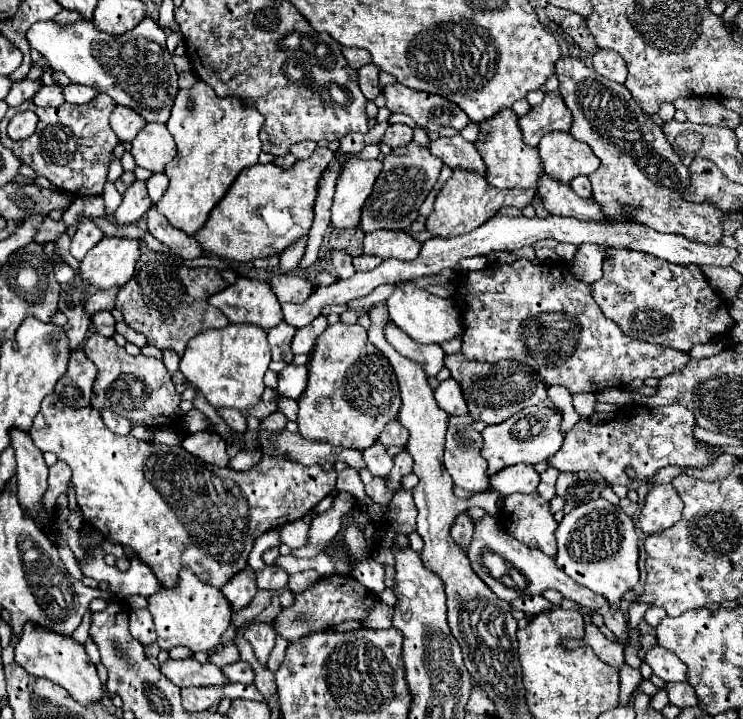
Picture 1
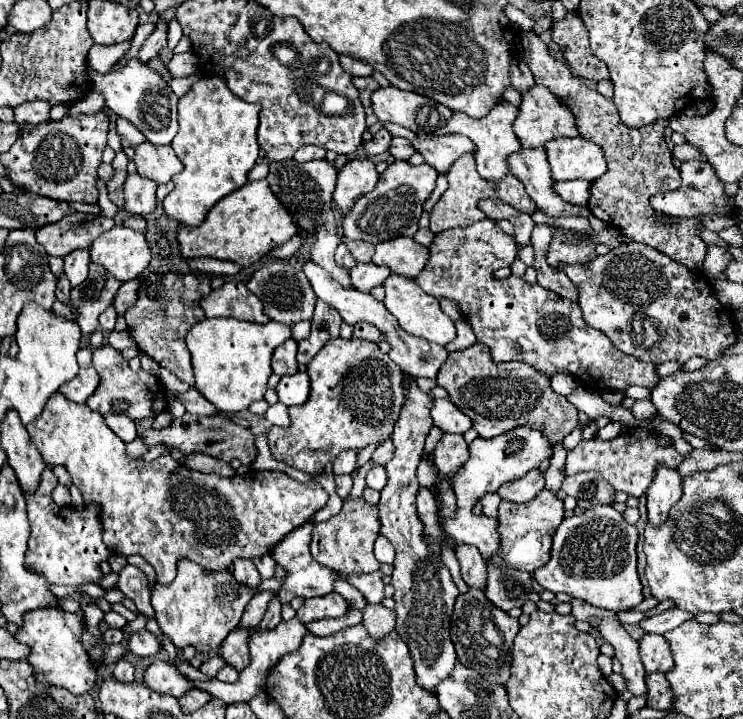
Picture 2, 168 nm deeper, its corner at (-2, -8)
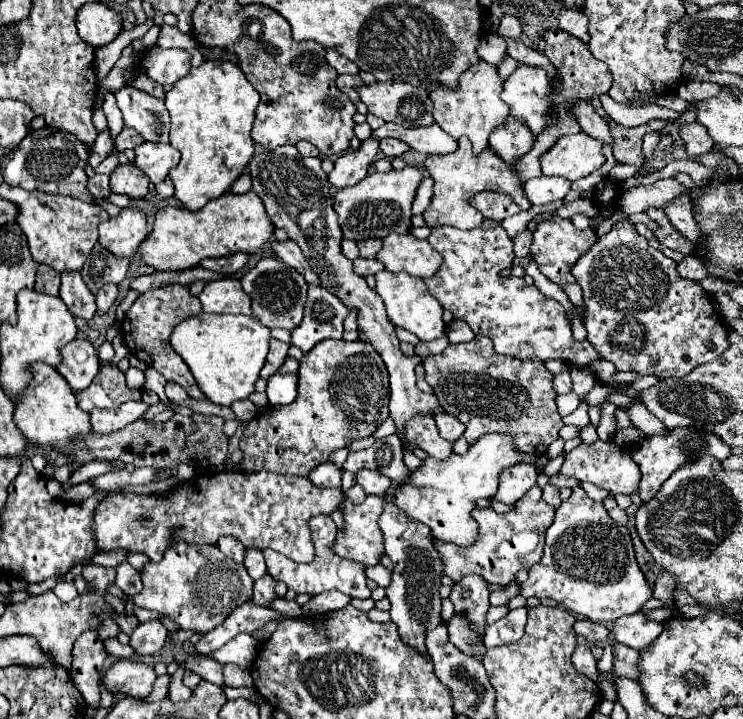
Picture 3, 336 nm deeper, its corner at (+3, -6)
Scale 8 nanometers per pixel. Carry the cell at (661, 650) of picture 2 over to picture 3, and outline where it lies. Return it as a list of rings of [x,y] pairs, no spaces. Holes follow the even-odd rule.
[[[638,611],[634,615],[628,617],[620,617],[612,623],[612,633],[614,639],[622,645],[628,645],[632,649],[644,649],[648,647],[656,635],[662,633],[662,623],[654,621],[654,619],[646,619],[648,615]]]

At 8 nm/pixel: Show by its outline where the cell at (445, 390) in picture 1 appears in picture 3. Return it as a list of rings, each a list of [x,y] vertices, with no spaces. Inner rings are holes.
[[[436,413],[434,419],[436,419],[436,425],[438,425],[440,437],[444,437],[446,441],[454,443],[456,439],[462,437],[464,425],[462,425],[456,417],[452,417],[452,415],[448,415],[448,413]]]

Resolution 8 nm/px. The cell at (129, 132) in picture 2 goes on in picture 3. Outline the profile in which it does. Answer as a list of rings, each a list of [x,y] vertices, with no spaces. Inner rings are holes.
[[[124,127],[122,131],[120,131],[120,135],[116,137],[116,145],[114,145],[114,149],[116,151],[126,151],[126,149],[136,149],[138,145],[142,145],[144,143],[144,139],[140,137],[140,133],[136,133],[134,129],[130,129],[130,127]]]

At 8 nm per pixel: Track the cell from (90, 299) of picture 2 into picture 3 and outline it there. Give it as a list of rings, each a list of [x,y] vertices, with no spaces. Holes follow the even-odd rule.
[[[96,243],[80,273],[90,291],[96,293],[106,283],[120,283],[128,273],[128,263],[130,259],[116,257],[108,253],[100,243]]]

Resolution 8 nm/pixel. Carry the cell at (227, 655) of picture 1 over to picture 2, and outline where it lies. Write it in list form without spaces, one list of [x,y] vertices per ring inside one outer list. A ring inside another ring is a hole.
[[[213,655],[199,667],[199,671],[205,673],[207,677],[215,677],[225,665],[227,665],[227,661],[221,661],[221,655]]]

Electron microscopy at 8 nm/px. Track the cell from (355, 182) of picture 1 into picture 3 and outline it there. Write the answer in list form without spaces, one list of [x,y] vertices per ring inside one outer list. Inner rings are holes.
[[[368,137],[360,143],[356,151],[346,151],[334,161],[334,171],[328,175],[328,181],[334,187],[350,187],[366,177],[370,163],[378,155],[378,139]]]

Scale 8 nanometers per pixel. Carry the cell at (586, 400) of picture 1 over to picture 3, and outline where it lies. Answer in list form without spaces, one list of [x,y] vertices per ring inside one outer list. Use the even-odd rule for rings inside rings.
[[[562,371],[558,375],[554,375],[554,389],[558,395],[564,395],[572,389],[572,381],[570,381],[570,373],[568,371]]]

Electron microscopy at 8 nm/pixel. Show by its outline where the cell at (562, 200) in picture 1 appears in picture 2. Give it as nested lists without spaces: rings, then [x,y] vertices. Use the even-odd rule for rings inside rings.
[[[543,147],[521,149],[509,157],[511,173],[525,185],[527,195],[537,203],[539,211],[547,217],[589,217],[587,207],[565,203],[553,191],[553,177],[549,171]]]

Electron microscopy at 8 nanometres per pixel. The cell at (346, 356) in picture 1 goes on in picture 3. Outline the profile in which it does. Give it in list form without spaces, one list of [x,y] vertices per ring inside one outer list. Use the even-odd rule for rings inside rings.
[[[322,341],[320,345],[316,345],[316,349],[308,351],[300,359],[296,401],[284,407],[270,407],[268,411],[258,413],[254,419],[248,421],[248,427],[244,429],[244,435],[240,439],[240,449],[244,451],[240,469],[306,477],[314,467],[326,463],[330,453],[334,453],[336,449],[348,447],[348,443],[372,435],[388,417],[388,397],[388,371],[384,369],[384,361],[380,361],[380,355],[372,349],[372,345],[368,345],[368,341]]]

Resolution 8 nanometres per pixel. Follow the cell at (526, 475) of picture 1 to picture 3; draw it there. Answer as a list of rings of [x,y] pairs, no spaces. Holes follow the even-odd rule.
[[[530,463],[510,465],[500,475],[500,485],[496,489],[494,499],[502,503],[510,503],[510,505],[516,503],[520,497],[524,497],[524,493],[530,487],[536,485],[536,477],[538,477],[538,469]]]

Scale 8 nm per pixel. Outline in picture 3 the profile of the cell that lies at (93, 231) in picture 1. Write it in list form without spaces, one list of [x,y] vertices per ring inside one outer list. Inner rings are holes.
[[[64,273],[60,285],[60,297],[70,309],[74,317],[90,321],[96,313],[96,301],[86,283],[82,281],[80,273]]]

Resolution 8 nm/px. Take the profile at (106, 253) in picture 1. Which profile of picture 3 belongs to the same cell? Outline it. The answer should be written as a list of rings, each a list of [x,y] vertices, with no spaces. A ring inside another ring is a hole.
[[[134,207],[122,209],[116,217],[98,225],[100,245],[118,257],[132,257],[146,239],[146,215]]]

